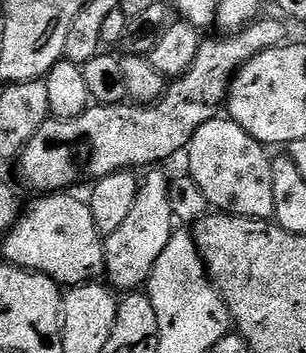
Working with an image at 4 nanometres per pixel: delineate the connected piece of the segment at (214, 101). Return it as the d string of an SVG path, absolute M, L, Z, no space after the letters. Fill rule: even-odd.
M277 16L265 17L245 25L239 33L203 40L196 63L184 75L173 78L161 99L151 105L94 103L76 119L51 117L28 139L28 147L17 157L19 179L35 189L35 194L49 195L73 190L73 185L85 177L97 179L138 169L146 171L166 163L162 161L176 156L181 149L183 152L192 135L223 112L230 96L230 82L242 65L265 49L287 44L283 22Z

